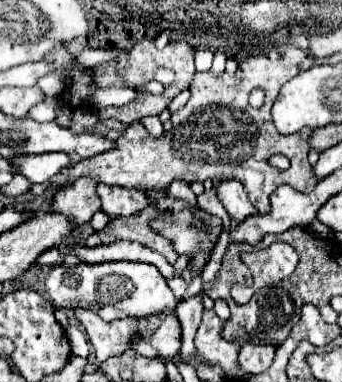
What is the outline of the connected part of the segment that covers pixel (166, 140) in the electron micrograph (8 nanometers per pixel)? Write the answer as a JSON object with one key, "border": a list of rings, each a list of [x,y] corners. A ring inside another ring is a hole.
{"border":[[[267,57],[259,59],[259,75],[257,77],[249,77],[249,85],[245,85],[245,81],[241,81],[241,79],[229,77],[227,73],[223,73],[219,77],[211,75],[211,71],[195,73],[193,81],[191,81],[191,99],[187,101],[185,107],[181,107],[177,111],[177,127],[173,127],[171,131],[163,133],[161,137],[151,137],[147,133],[147,129],[139,121],[135,121],[117,139],[117,149],[113,149],[109,153],[101,153],[101,155],[91,157],[91,159],[83,159],[79,163],[71,165],[69,169],[65,169],[61,173],[61,183],[53,183],[51,189],[53,187],[73,185],[79,177],[91,177],[97,183],[119,185],[119,187],[139,189],[139,191],[145,191],[145,189],[165,191],[171,185],[171,181],[175,181],[175,179],[185,179],[187,183],[191,183],[195,179],[205,181],[207,177],[209,179],[217,179],[217,181],[221,181],[221,179],[237,179],[247,189],[249,199],[259,209],[259,213],[267,215],[271,211],[269,197],[279,185],[289,185],[289,187],[293,187],[299,193],[311,193],[315,189],[315,185],[317,185],[317,179],[313,177],[311,165],[307,161],[307,153],[309,153],[307,139],[311,137],[313,131],[311,129],[301,129],[295,135],[281,135],[281,133],[277,133],[277,129],[273,125],[273,119],[271,119],[271,107],[273,107],[275,97],[279,95],[281,85],[287,83],[289,79],[293,79],[297,73],[299,73],[297,67],[289,67],[281,59],[279,61],[269,61]],[[253,89],[263,89],[265,91],[265,101],[263,101],[263,105],[259,109],[249,105],[249,95],[251,95]],[[275,153],[281,153],[281,155],[291,159],[289,171],[273,169],[267,163],[269,157],[275,155]]]}

